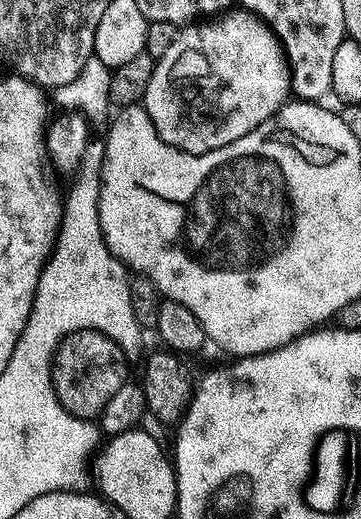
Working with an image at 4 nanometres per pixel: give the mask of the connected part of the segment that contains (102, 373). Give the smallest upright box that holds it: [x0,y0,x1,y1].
[54,330,128,417]

